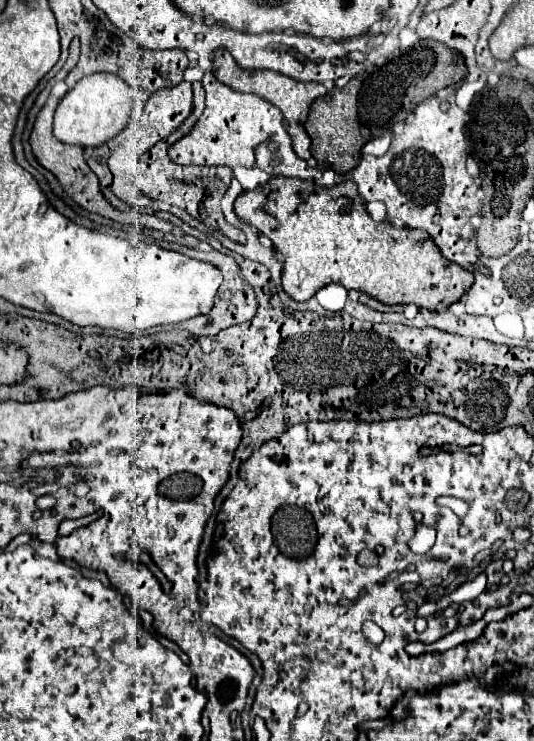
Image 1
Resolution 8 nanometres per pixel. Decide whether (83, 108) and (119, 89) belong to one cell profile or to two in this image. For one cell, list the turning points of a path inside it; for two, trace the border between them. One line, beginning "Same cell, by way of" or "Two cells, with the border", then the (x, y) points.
Same cell, by way of (101, 106)

